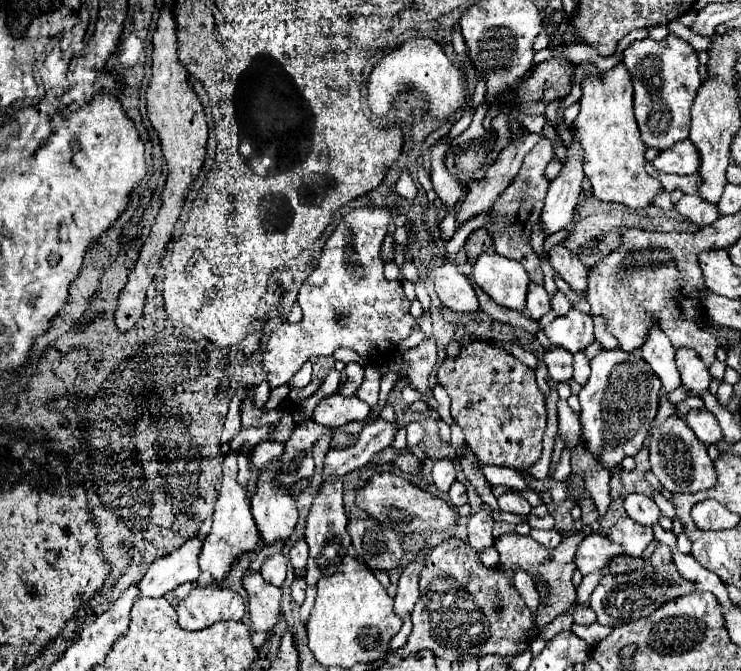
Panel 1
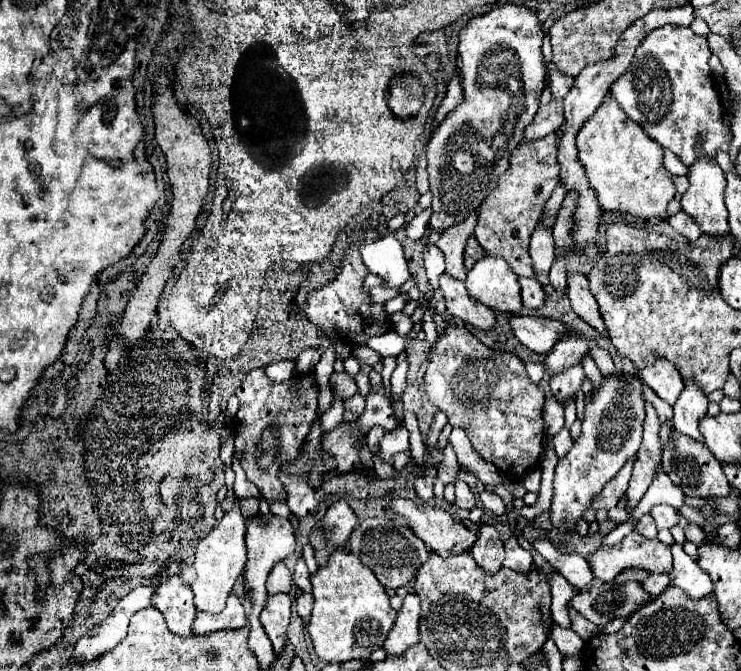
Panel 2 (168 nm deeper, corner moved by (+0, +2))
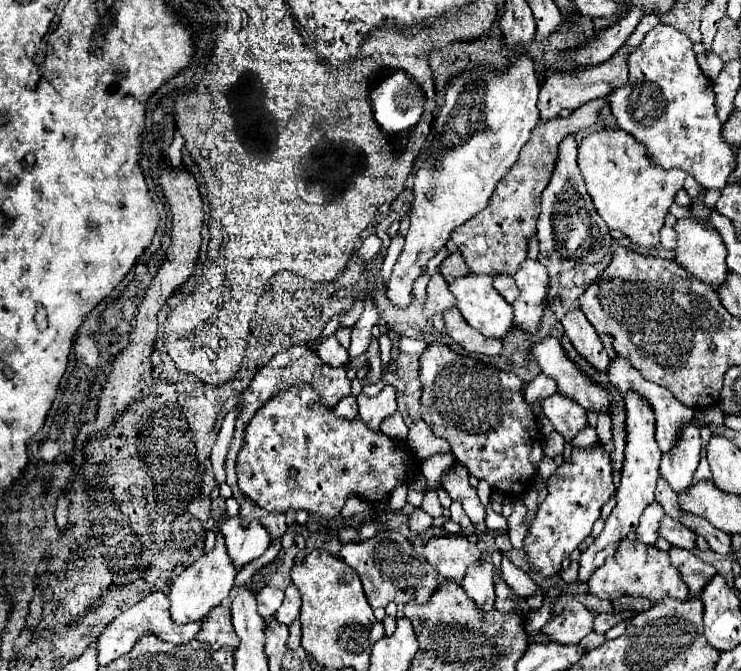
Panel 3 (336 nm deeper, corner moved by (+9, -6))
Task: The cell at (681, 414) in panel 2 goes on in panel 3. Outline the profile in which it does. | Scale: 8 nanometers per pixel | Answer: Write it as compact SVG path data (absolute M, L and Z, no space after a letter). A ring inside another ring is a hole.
M695 422L683 424L677 444L663 454L659 474L669 482L669 486L679 494L683 492L699 466L701 458L701 436Z

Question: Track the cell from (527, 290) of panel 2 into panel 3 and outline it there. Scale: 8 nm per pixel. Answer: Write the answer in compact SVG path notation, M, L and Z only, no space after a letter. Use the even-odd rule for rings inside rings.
M495 276L495 278L493 278L493 286L497 288L497 292L499 292L509 304L513 304L513 300L517 300L517 296L519 296L515 280L509 278L509 276Z

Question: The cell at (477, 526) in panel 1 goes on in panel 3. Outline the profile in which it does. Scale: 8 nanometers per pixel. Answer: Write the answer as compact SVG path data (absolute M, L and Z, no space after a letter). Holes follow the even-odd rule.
M481 558L477 564L471 564L461 582L467 596L471 596L477 606L485 612L495 606L495 566L489 558Z

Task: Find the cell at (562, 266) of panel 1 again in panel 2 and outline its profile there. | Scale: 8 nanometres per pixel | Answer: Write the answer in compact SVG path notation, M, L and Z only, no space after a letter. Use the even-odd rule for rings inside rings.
M572 272L572 274L568 276L568 298L570 298L572 310L574 310L584 322L588 322L592 328L596 328L596 330L602 334L602 338L608 338L604 320L602 320L600 310L598 310L598 302L594 300L594 296L592 296L592 292L590 292L590 288L588 288L586 276L576 274L576 272Z

